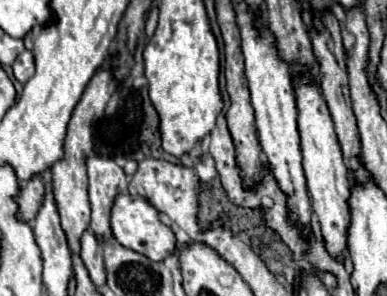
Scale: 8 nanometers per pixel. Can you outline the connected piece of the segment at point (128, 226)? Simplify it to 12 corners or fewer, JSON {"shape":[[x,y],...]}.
{"shape":[[116,196],[118,244],[156,262],[176,250],[174,232],[142,196]]}

